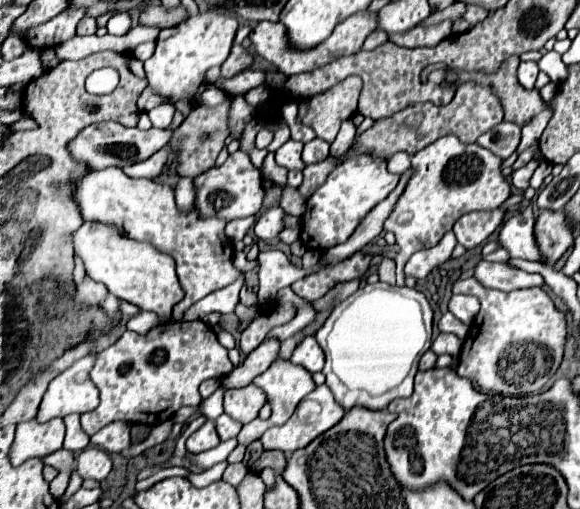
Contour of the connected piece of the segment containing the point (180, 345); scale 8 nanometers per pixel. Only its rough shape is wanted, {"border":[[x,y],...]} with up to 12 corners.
{"border":[[202,320],[126,330],[90,372],[90,437],[157,425],[234,370]]}

